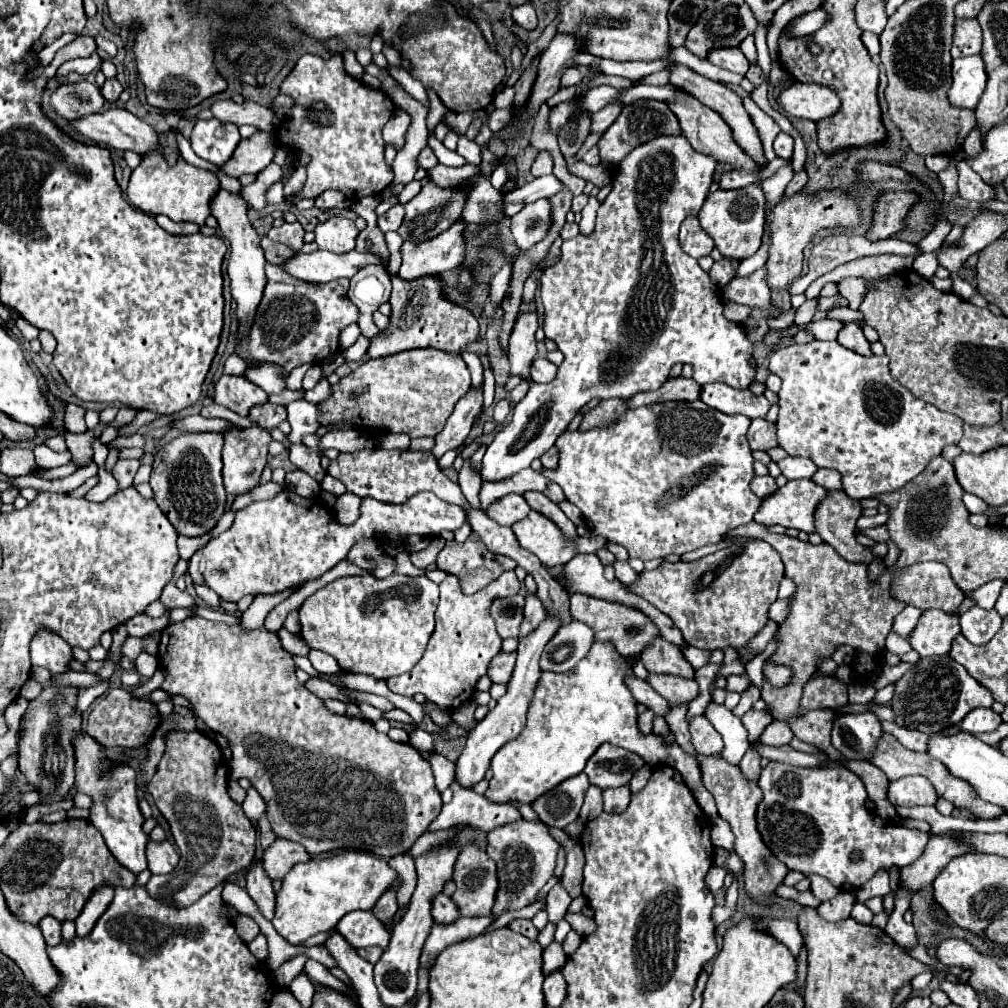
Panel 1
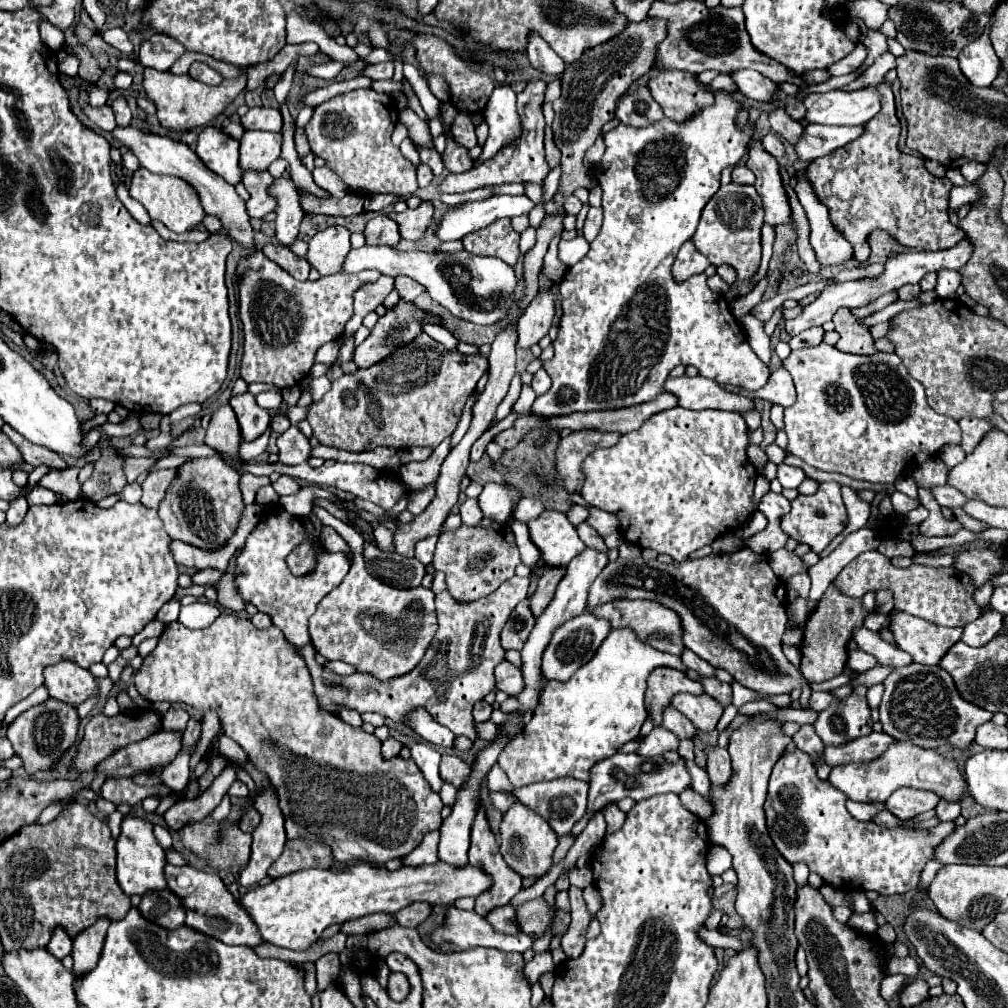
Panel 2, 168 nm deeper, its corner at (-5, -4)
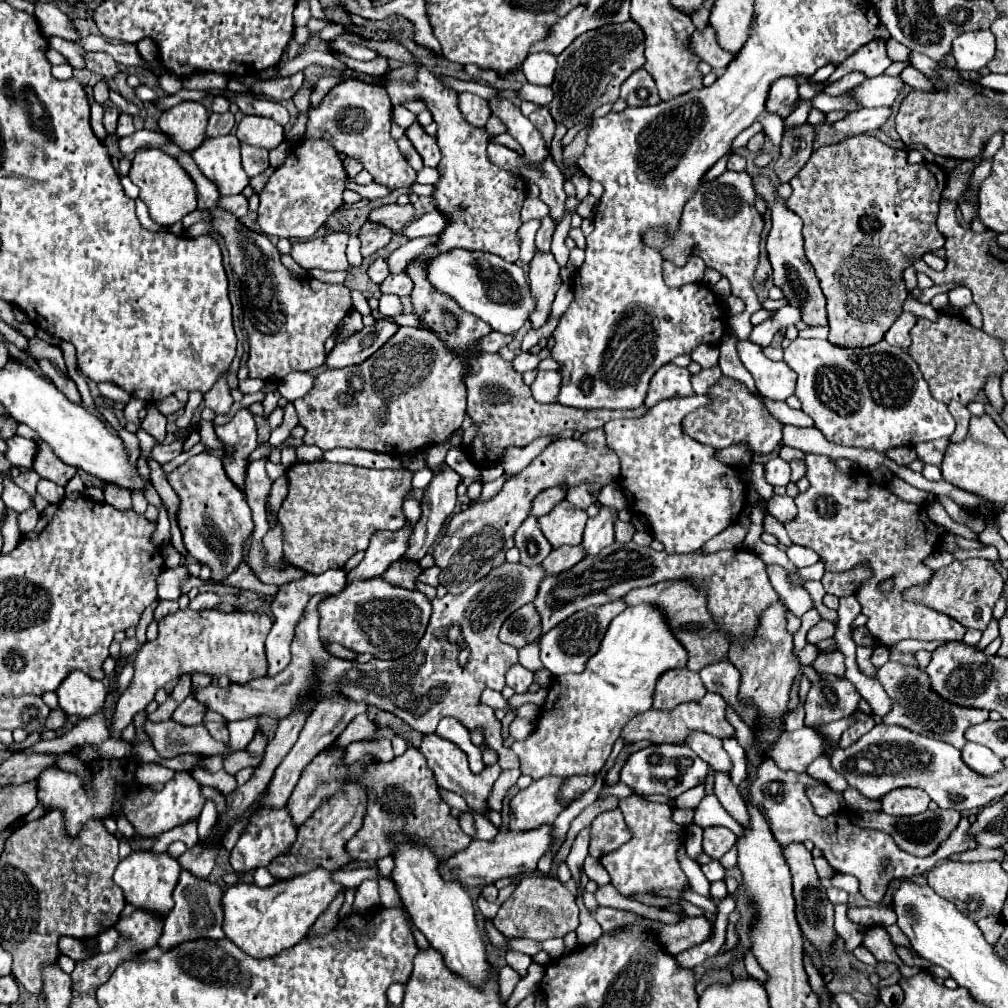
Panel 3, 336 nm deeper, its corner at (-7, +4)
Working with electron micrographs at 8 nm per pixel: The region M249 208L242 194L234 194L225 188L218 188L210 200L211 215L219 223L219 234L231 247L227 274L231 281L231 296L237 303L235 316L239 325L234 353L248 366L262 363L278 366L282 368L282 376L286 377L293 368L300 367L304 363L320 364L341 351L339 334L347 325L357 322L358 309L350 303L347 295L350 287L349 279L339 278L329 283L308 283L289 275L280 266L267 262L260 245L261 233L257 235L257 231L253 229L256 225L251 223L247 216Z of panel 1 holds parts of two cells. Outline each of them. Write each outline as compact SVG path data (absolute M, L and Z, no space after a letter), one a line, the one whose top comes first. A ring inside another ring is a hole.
M218 188L210 200L211 215L217 219L218 231L222 238L230 245L229 261L227 261L227 274L230 279L231 296L237 303L236 319L238 320L238 333L244 333L250 330L250 324L254 318L255 311L260 303L263 290L267 283L265 276L265 255L261 248L261 233L253 229L255 224L249 221L247 216L249 206L242 194L234 194L225 188Z
M269 262L264 271L267 283L262 299L250 330L237 336L234 353L248 366L262 363L278 366L282 368L282 376L286 377L293 368L304 363L320 364L341 351L339 334L358 318L357 306L350 303L347 295L350 280L339 278L329 283L308 283Z

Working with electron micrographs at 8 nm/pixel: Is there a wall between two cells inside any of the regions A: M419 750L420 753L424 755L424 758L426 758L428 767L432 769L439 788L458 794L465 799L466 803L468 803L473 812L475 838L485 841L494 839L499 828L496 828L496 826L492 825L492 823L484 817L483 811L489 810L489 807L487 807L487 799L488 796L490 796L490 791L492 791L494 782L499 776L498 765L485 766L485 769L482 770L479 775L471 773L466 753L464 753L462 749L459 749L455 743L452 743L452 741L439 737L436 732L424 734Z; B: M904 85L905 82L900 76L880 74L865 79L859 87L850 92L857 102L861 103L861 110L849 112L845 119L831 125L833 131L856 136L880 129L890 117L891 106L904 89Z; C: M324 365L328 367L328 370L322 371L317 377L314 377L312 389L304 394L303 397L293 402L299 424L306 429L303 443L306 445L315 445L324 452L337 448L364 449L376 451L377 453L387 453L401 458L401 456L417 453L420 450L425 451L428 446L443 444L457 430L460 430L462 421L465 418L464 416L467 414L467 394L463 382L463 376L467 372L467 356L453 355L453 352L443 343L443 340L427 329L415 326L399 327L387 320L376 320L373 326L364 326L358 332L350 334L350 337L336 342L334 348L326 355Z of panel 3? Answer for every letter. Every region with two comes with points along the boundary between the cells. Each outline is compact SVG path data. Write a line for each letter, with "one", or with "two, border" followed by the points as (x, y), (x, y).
A: one
B: two, border (862, 107), (884, 105), (890, 107)
C: two, border (399, 327), (362, 362), (328, 370)

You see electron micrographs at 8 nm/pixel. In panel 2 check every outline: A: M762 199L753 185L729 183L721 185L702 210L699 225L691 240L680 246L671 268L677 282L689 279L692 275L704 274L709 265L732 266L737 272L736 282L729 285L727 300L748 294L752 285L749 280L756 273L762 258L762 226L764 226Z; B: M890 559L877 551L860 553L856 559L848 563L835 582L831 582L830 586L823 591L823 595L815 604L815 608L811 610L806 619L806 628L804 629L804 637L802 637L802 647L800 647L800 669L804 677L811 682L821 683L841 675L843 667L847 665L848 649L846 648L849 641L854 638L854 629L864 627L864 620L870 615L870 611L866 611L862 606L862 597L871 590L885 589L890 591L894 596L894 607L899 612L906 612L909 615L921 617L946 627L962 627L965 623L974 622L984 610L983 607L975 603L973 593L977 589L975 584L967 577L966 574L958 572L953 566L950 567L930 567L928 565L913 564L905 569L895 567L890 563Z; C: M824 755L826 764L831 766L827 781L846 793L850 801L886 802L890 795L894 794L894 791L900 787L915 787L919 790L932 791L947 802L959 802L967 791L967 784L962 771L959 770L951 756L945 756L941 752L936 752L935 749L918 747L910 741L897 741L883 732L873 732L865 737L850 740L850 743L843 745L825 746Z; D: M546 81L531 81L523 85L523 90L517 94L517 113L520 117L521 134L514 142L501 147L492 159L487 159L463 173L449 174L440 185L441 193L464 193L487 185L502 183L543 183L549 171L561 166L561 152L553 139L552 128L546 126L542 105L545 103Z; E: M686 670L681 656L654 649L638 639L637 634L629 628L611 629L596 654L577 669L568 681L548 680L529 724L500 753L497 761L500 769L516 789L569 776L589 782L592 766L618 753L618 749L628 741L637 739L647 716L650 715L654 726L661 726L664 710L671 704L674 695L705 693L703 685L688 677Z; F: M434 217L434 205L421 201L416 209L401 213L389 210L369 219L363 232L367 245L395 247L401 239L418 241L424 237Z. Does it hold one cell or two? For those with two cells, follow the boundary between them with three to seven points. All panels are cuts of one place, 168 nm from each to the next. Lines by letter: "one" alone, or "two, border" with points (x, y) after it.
A: two, border (691, 240), (701, 252), (710, 264)
B: two, border (835, 582), (835, 585), (844, 594), (850, 597), (861, 598)
C: two, border (895, 740), (877, 758), (865, 762), (847, 762), (831, 766)
D: two, border (546, 126), (543, 136), (544, 159), (547, 166), (551, 169)
E: two, border (685, 672), (660, 665), (649, 674), (644, 694), (644, 706), (649, 714)
F: two, border (386, 214), (397, 225), (401, 238)

